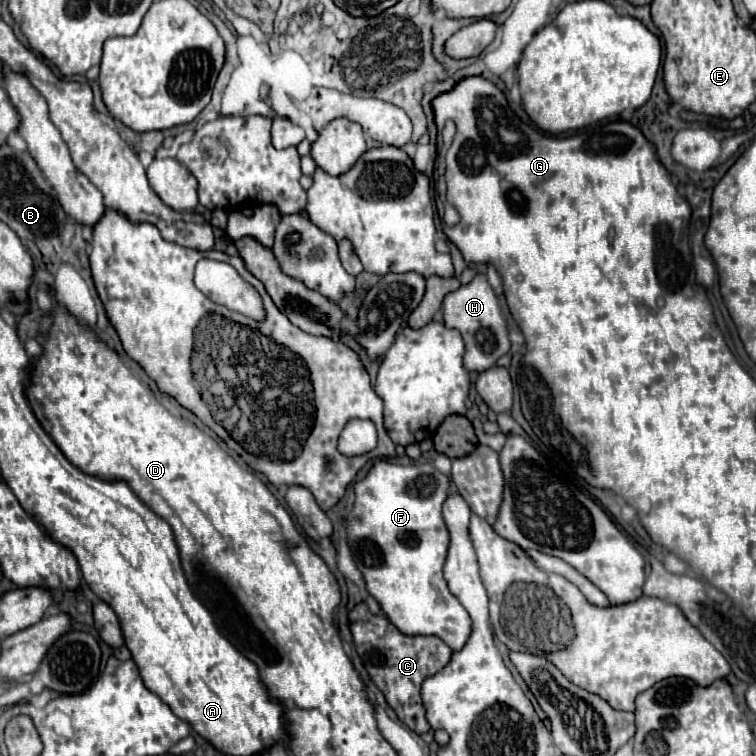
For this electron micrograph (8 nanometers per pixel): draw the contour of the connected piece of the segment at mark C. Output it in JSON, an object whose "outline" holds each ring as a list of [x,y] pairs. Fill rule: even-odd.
{"outline":[[[360,602],[350,610],[348,624],[352,632],[352,640],[358,656],[372,682],[386,696],[388,706],[396,712],[396,716],[416,734],[424,734],[430,730],[426,720],[426,708],[420,696],[420,686],[426,678],[440,672],[452,658],[452,650],[436,636],[406,636],[402,634],[388,618],[376,616],[368,610],[366,602]]]}

